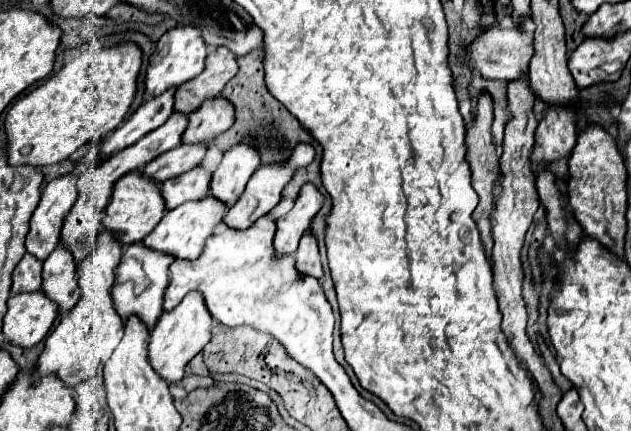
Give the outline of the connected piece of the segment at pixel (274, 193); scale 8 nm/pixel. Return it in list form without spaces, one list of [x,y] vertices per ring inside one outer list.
[[[299,144],[293,152],[291,152],[291,158],[287,164],[283,166],[275,166],[275,164],[267,164],[267,166],[261,166],[259,170],[255,170],[255,176],[251,176],[251,180],[247,182],[247,188],[245,192],[241,194],[239,202],[235,202],[229,212],[225,214],[223,222],[229,226],[229,228],[235,228],[235,230],[247,230],[251,224],[255,224],[261,216],[265,216],[269,210],[273,210],[279,200],[281,200],[281,190],[285,188],[285,184],[291,180],[295,168],[301,168],[301,166],[307,166],[315,156],[315,150],[313,146],[309,144]]]

